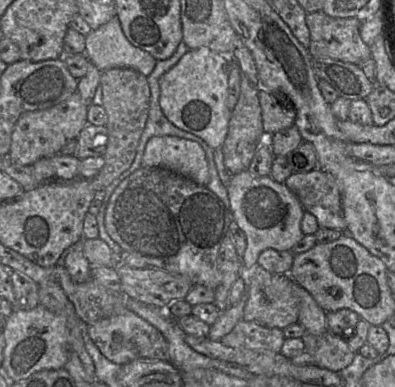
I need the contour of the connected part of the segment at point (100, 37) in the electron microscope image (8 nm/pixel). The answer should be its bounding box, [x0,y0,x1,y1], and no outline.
[84,16,157,77]

